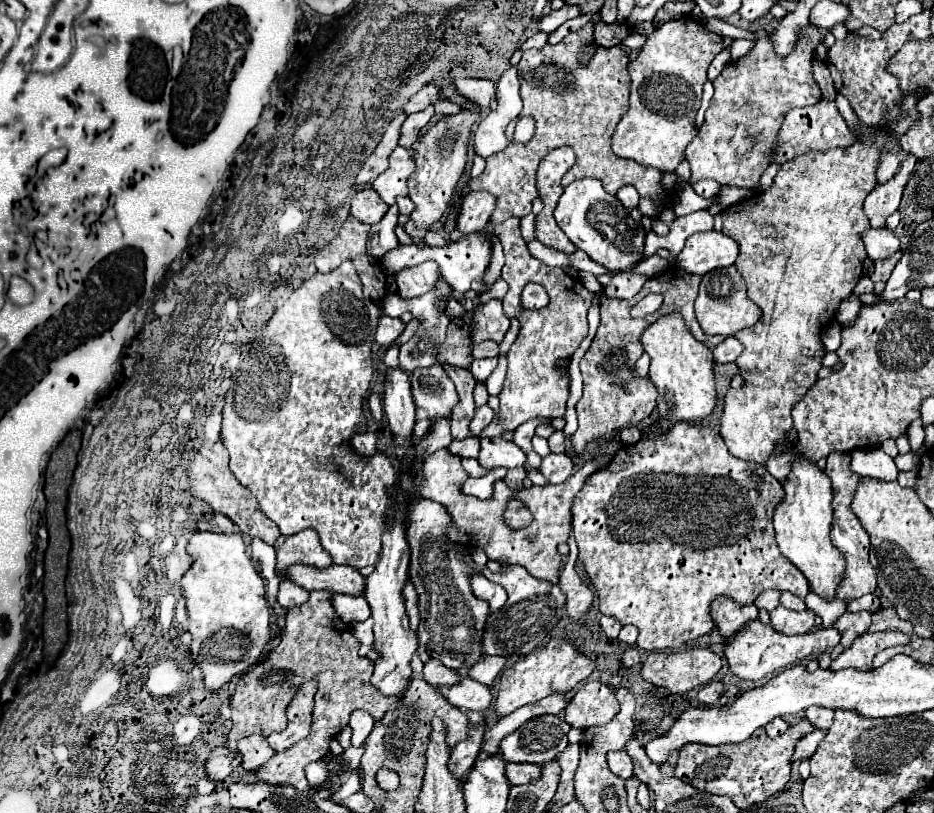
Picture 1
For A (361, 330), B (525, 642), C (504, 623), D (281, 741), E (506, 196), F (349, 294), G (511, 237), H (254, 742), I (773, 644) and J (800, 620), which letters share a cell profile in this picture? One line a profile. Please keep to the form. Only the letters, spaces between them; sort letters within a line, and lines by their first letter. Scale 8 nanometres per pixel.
A F
B C
D
E
G
H
I
J

